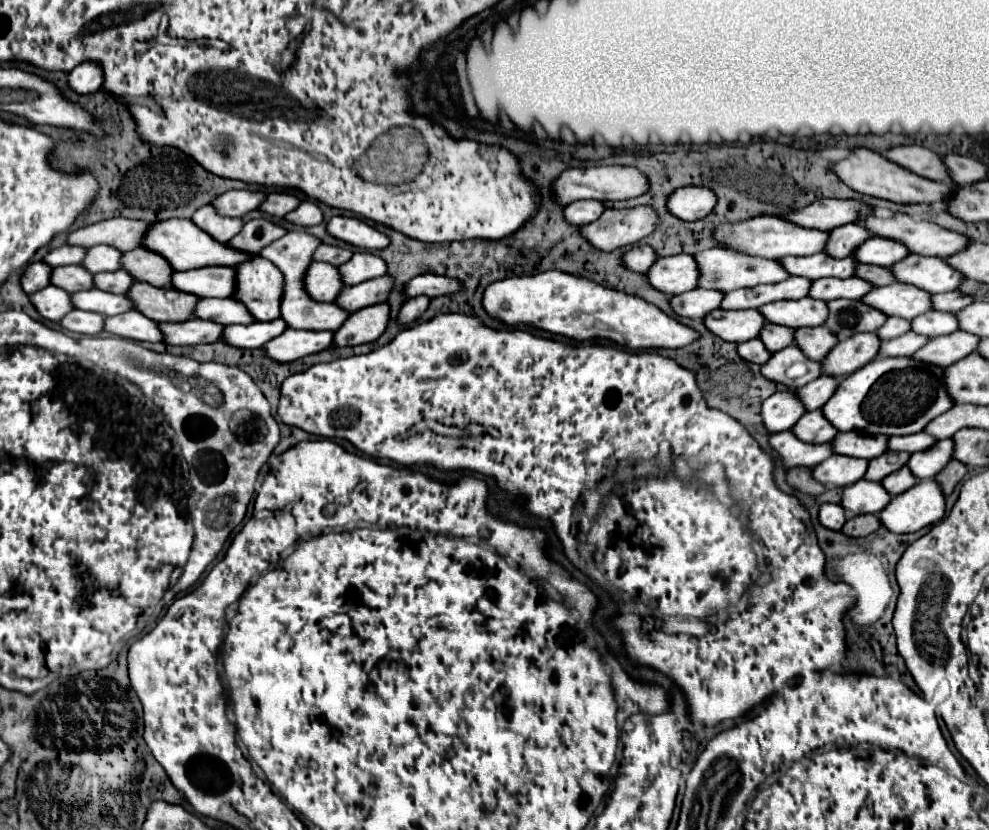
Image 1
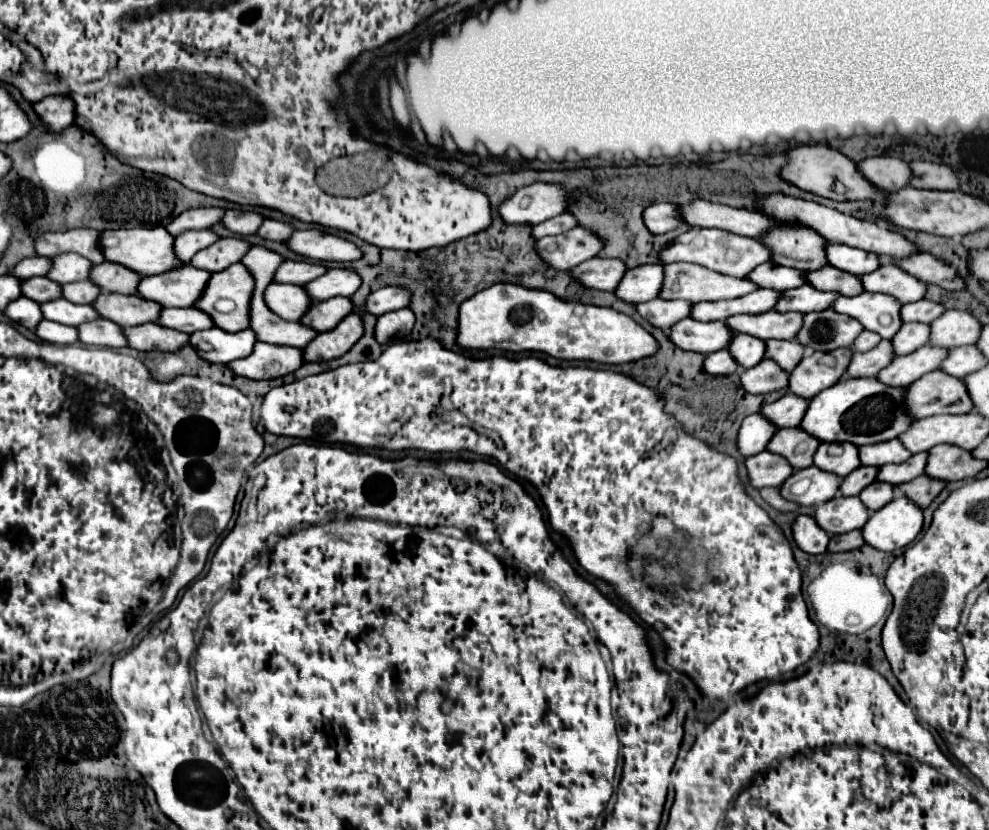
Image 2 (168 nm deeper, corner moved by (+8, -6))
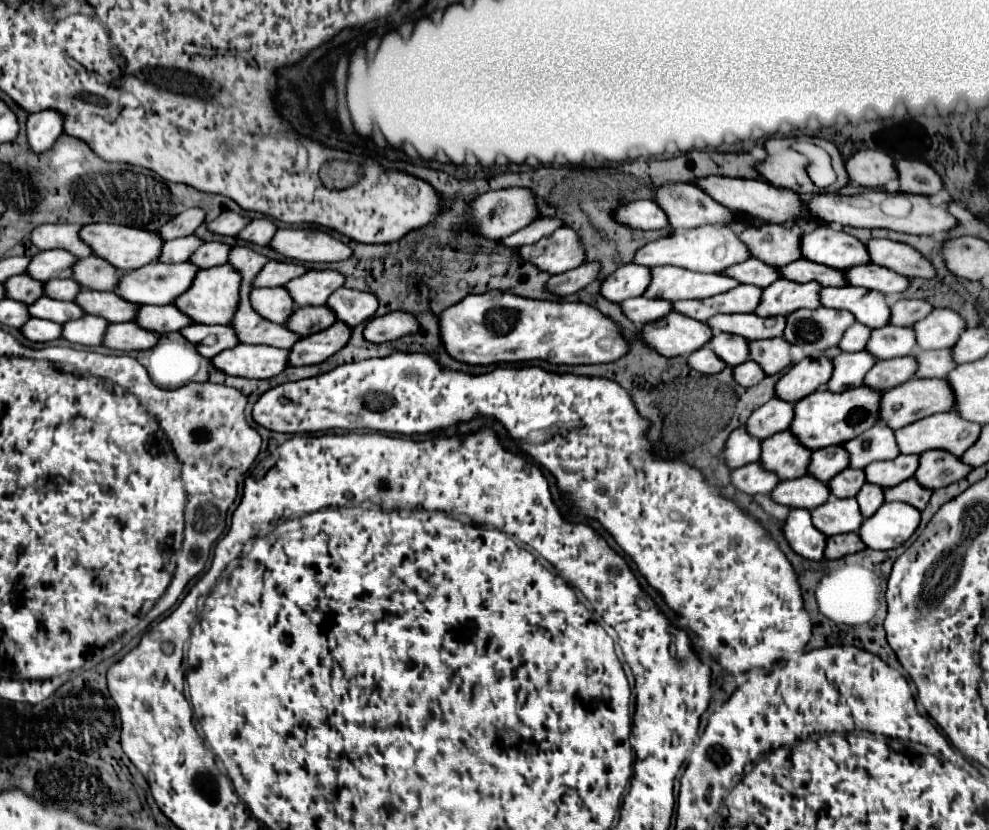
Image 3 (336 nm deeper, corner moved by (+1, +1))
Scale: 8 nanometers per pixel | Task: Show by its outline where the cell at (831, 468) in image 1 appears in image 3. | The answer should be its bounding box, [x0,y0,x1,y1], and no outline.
[769,474,829,510]

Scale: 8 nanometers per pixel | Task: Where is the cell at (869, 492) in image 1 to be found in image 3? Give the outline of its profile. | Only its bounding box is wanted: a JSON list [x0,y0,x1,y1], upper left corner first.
[811,496,863,536]

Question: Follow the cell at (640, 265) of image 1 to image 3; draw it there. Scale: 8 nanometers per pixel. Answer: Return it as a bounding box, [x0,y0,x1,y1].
[545,262,599,296]

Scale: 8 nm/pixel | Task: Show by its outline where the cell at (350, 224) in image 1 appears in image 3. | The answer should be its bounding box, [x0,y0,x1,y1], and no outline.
[269,228,351,262]

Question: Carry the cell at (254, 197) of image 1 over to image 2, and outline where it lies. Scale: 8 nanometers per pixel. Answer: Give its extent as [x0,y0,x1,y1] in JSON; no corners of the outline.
[166,207,224,237]

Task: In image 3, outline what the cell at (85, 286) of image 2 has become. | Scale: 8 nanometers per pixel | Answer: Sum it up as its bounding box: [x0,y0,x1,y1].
[43,280,81,300]

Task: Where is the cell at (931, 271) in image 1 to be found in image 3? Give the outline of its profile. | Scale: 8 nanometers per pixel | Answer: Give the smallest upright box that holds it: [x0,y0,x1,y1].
[843,264,909,294]

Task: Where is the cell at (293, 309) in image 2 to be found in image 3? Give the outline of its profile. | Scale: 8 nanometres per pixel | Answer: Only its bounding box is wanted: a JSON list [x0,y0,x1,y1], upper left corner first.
[249,288,295,324]

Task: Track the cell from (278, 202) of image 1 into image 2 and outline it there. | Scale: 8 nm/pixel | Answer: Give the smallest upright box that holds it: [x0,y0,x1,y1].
[222,209,264,235]

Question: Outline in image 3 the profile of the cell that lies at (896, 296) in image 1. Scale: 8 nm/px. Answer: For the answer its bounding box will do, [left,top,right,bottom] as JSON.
[819,286,889,328]

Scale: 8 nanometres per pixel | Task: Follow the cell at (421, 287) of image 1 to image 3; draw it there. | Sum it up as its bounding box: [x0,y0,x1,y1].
[327,288,377,328]

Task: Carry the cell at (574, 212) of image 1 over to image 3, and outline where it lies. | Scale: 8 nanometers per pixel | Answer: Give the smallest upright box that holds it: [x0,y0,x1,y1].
[501,218,561,248]

